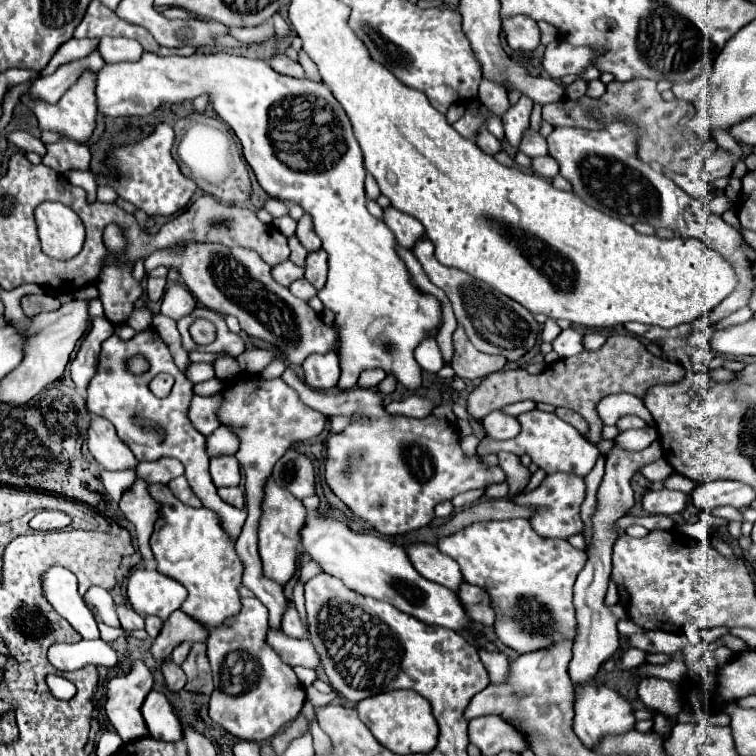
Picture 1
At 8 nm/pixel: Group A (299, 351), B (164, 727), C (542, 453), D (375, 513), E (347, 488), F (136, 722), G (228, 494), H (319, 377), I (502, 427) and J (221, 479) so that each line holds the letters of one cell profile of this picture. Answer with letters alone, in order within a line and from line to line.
A
B
C
D E
F
G
H
I
J

